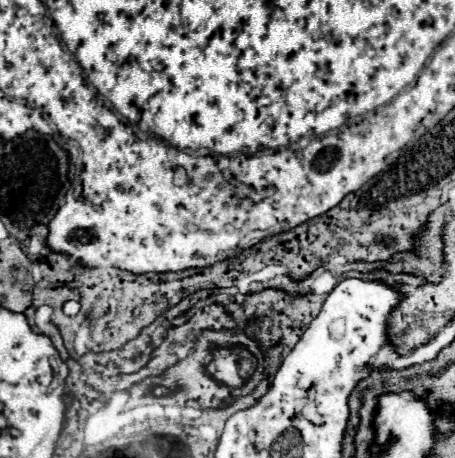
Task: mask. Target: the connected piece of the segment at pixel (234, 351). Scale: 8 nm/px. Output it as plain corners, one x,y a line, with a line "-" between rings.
218,348
218,350
214,350
214,358
212,358
212,362
208,364
206,370
220,384
240,386
244,380
238,374
238,368
240,368
238,362
244,356
250,356
244,348

